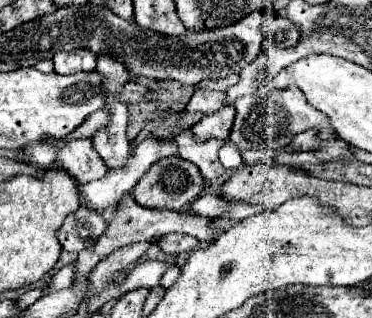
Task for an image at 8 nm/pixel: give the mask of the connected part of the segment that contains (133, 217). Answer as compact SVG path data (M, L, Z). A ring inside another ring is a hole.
M124 195L122 201L118 203L118 207L112 213L112 221L106 229L106 233L98 239L98 245L94 245L94 249L86 249L82 253L78 253L78 259L74 261L74 283L82 277L86 277L102 259L106 259L112 251L124 247L124 245L132 245L138 241L154 241L166 233L186 233L192 235L200 241L210 241L214 237L214 233L210 233L210 225L206 225L206 221L198 221L198 217L186 217L184 211L156 211L156 209L146 209L142 205L138 205L130 195Z

